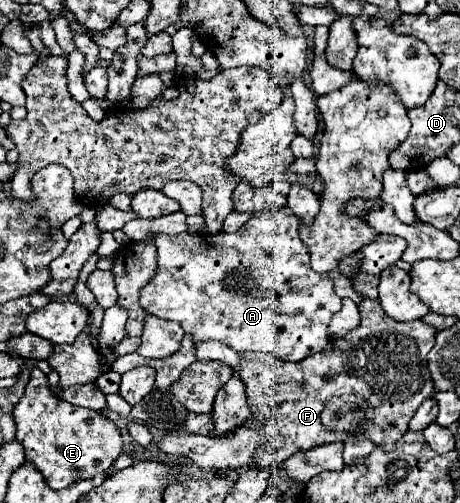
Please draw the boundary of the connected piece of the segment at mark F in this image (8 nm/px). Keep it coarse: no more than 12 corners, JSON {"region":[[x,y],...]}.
{"region":[[377,299],[291,363],[241,353],[257,467],[365,433],[395,451],[435,329]]}

